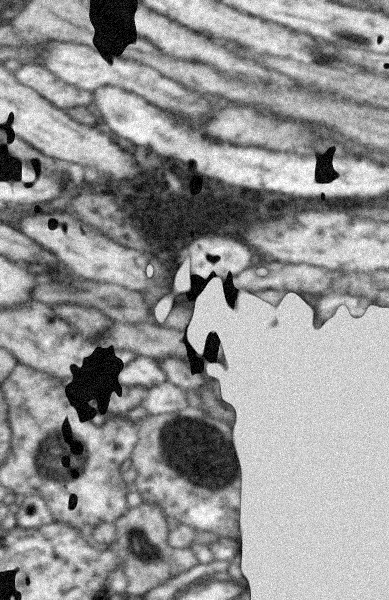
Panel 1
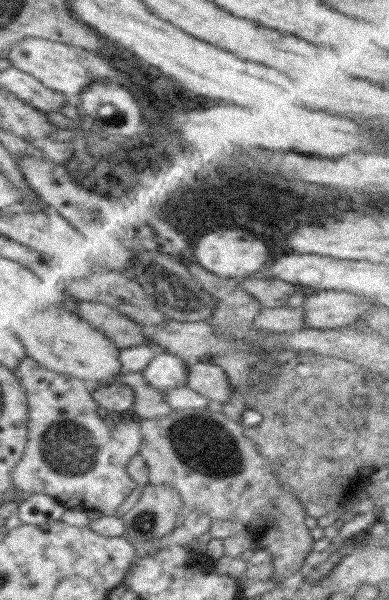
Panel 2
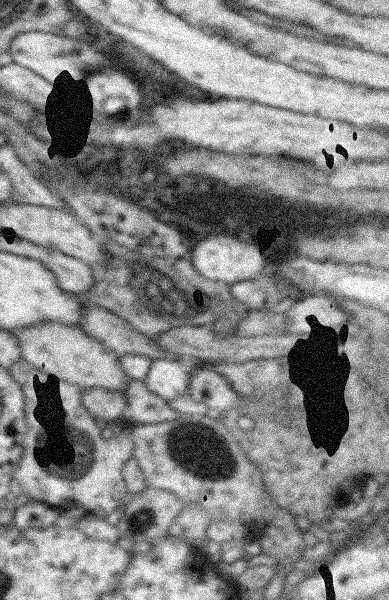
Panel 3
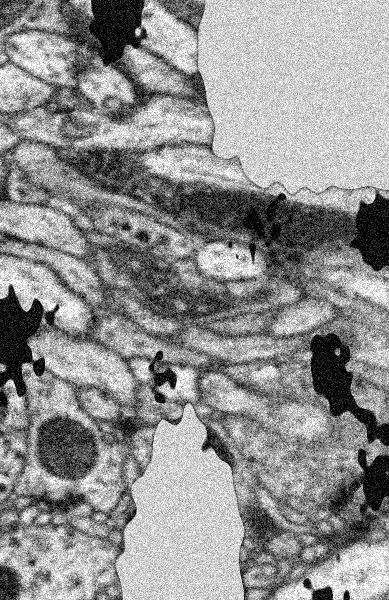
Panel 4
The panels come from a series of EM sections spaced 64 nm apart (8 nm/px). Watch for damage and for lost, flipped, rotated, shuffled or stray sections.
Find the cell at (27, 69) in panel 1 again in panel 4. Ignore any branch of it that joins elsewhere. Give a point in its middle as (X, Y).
(9, 89)

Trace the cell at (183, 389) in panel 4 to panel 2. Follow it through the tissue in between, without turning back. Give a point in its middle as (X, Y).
(165, 372)

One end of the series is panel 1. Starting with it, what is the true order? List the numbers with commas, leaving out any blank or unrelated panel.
1, 2, 3, 4

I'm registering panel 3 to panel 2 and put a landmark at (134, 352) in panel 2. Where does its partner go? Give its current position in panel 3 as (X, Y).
(128, 357)

